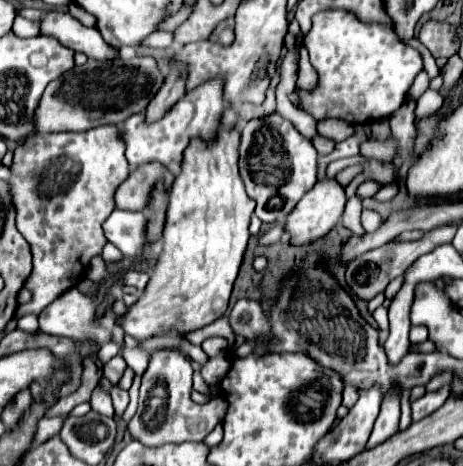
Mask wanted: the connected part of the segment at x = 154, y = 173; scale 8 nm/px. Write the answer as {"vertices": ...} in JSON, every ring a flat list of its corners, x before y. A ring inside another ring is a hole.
{"vertices":[[146,163,140,165,136,171,132,171,126,181,118,187,114,201,118,209,130,209,130,211,146,211,150,207,150,197,156,187,162,187,168,191,174,183,174,173,158,163]]}

